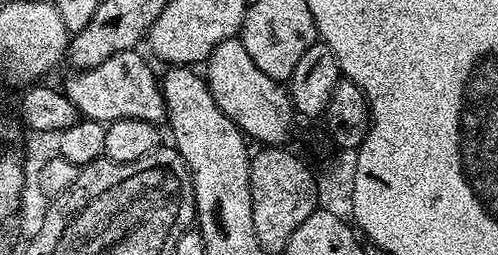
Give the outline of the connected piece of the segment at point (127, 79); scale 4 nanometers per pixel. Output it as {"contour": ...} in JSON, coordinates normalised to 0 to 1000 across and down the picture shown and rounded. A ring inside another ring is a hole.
{"contour":[[[275,192],[231,208],[185,271],[147,278],[139,294],[124,329],[124,357],[167,459],[211,486],[237,467],[277,467],[317,486],[335,459],[317,298]]]}

